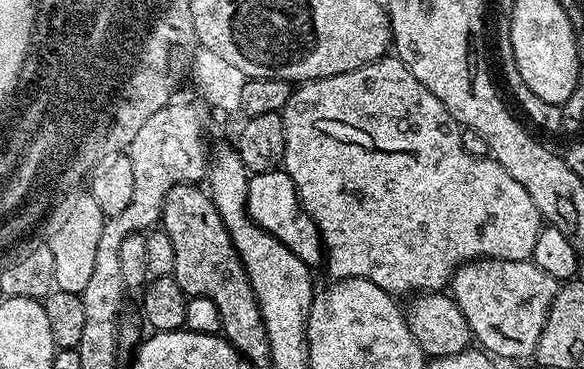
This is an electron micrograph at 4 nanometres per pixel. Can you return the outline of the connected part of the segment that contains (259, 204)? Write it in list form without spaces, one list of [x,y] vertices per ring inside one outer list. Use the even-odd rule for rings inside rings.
[[[277,169],[252,175],[248,180],[248,192],[246,201],[248,215],[252,222],[267,235],[277,239],[294,257],[301,259],[309,269],[319,268],[322,263],[322,244],[320,231],[314,225],[314,221],[304,211],[300,198],[296,196],[296,186],[287,171]]]

